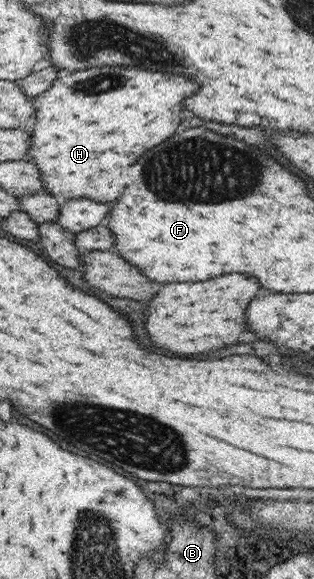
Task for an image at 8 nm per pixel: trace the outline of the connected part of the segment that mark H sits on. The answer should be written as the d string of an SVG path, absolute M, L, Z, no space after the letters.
M100 66L92 70L77 70L56 77L50 88L37 94L31 105L35 108L34 119L27 126L31 132L32 148L26 160L32 161L41 174L45 192L61 194L67 199L94 198L100 202L114 200L114 194L122 190L122 170L142 156L158 142L170 138L180 124L182 100L192 96L196 86L192 80L178 74L162 74L128 66Z

